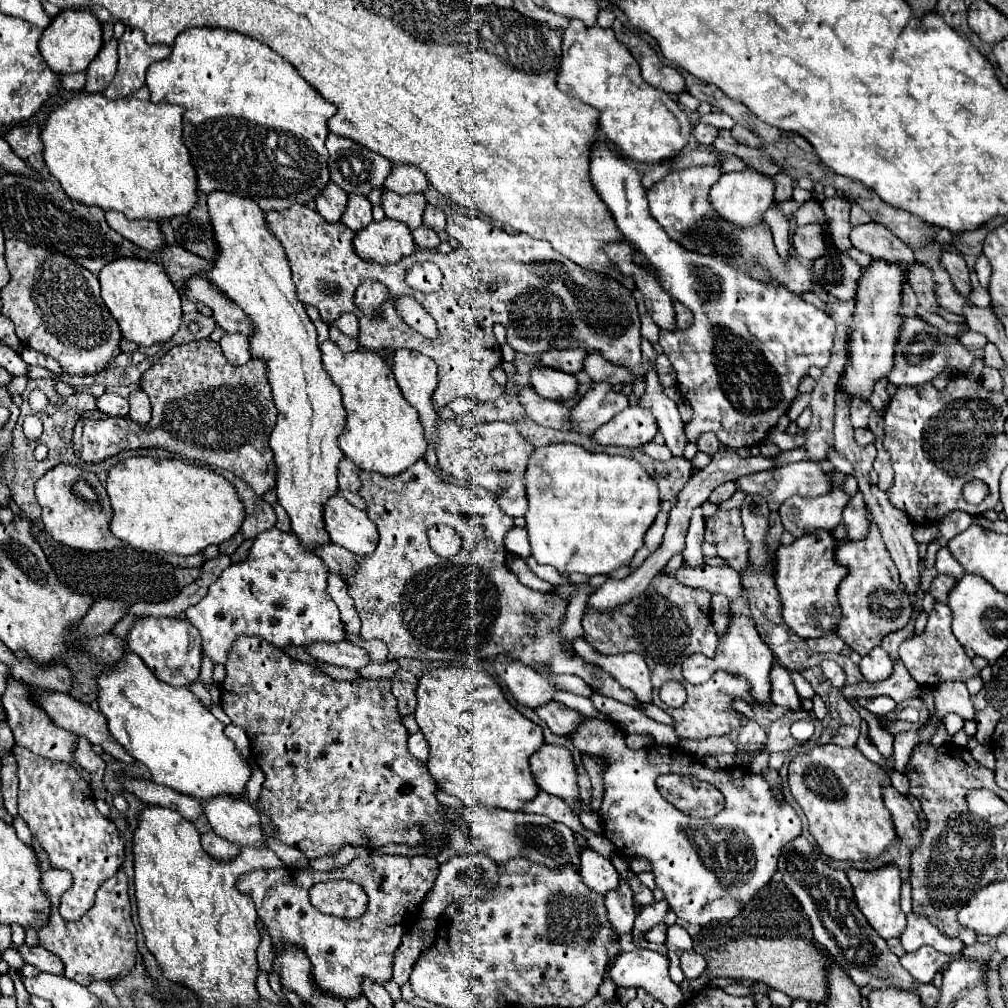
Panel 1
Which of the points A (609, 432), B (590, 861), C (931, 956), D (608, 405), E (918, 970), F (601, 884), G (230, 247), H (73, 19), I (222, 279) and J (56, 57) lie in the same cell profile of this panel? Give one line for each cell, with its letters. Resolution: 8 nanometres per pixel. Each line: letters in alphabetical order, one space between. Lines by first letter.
A
B F
C E
D
G I
H J

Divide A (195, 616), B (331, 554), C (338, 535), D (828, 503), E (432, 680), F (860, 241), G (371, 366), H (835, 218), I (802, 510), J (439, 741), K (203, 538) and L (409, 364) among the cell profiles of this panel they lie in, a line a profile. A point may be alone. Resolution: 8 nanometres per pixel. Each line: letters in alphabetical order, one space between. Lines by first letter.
A
B
C
D I
E J
F
G
H
K
L

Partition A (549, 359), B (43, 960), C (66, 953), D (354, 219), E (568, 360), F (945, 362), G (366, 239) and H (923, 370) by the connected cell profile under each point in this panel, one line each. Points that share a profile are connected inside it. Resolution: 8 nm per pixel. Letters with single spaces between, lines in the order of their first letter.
A E
B
C
D
F H
G

